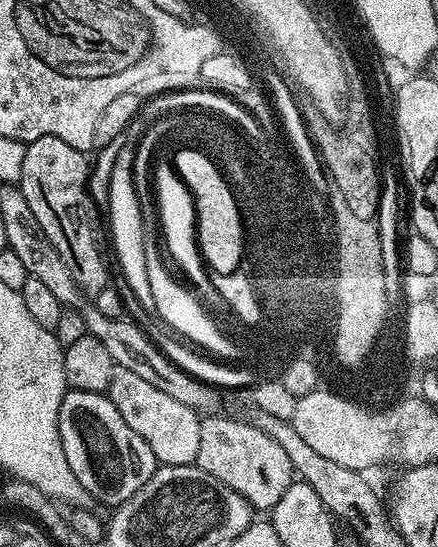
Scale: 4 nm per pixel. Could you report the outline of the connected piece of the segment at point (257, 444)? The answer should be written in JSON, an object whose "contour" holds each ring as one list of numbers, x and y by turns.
{"contour":[[224,414,201,418,195,466,210,473,210,477,218,477,222,485,230,485,256,509,271,509,294,481,292,461,277,439,254,429,243,418]]}

